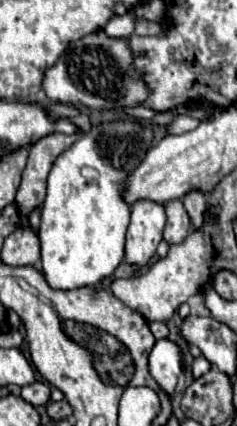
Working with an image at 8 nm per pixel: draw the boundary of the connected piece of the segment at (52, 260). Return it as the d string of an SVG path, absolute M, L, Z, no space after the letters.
M102 123L82 135L68 151L64 151L64 155L56 159L48 175L48 193L42 205L38 231L42 247L42 273L52 289L96 287L124 261L124 235L130 223L130 205L122 199L124 179L128 177L128 171L140 163L148 147L152 147L152 134L120 123Z

